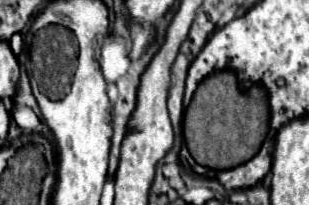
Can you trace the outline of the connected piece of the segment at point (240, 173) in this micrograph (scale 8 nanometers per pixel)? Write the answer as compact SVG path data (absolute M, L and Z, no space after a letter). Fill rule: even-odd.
M275 137L265 139L261 151L249 159L249 163L243 163L241 167L233 167L233 171L221 171L215 175L215 179L225 189L249 189L255 187L271 169L271 153L273 153Z

